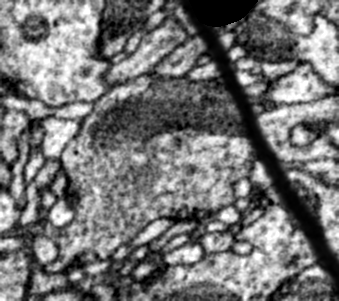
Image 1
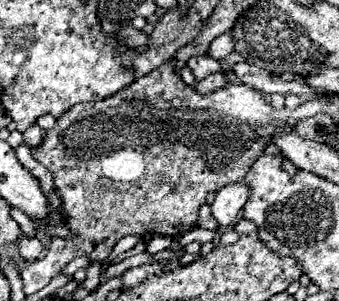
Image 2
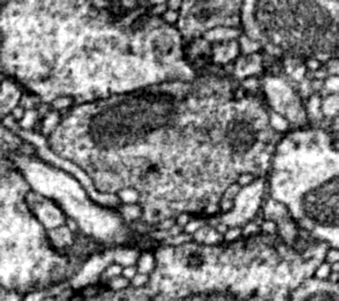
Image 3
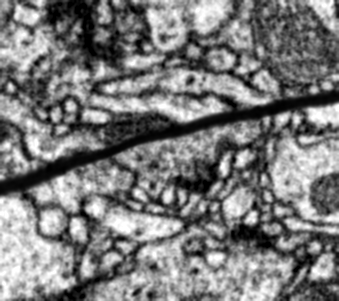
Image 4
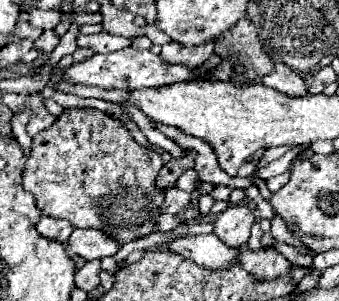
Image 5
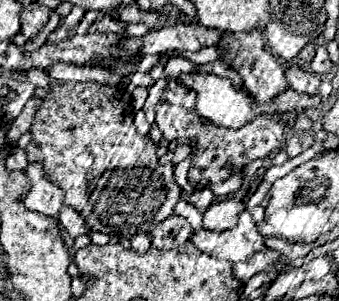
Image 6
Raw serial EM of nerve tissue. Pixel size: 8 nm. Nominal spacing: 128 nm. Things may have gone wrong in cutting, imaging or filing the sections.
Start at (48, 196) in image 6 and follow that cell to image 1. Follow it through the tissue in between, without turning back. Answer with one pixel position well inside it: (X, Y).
(44, 248)

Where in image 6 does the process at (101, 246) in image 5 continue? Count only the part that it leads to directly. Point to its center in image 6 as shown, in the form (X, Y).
(68, 218)

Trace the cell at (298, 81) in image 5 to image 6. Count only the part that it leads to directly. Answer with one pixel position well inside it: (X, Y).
(301, 82)

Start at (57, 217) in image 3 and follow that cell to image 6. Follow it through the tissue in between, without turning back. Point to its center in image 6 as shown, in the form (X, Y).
(85, 134)

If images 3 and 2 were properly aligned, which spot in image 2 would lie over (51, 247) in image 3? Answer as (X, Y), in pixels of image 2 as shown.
(19, 253)

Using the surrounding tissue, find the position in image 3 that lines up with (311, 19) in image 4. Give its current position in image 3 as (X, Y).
(304, 0)

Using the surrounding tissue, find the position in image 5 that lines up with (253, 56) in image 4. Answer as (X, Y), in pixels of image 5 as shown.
(248, 41)

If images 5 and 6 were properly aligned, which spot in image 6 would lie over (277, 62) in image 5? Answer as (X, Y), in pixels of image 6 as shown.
(274, 49)

